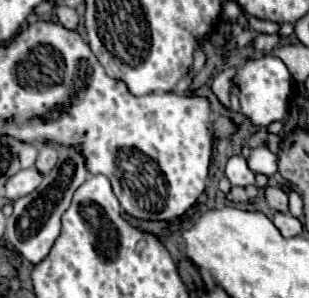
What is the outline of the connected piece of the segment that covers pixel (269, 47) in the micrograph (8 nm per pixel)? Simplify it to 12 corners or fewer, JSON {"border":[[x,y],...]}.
{"border":[[258,34],[254,46],[272,52],[282,42],[280,34]]}

